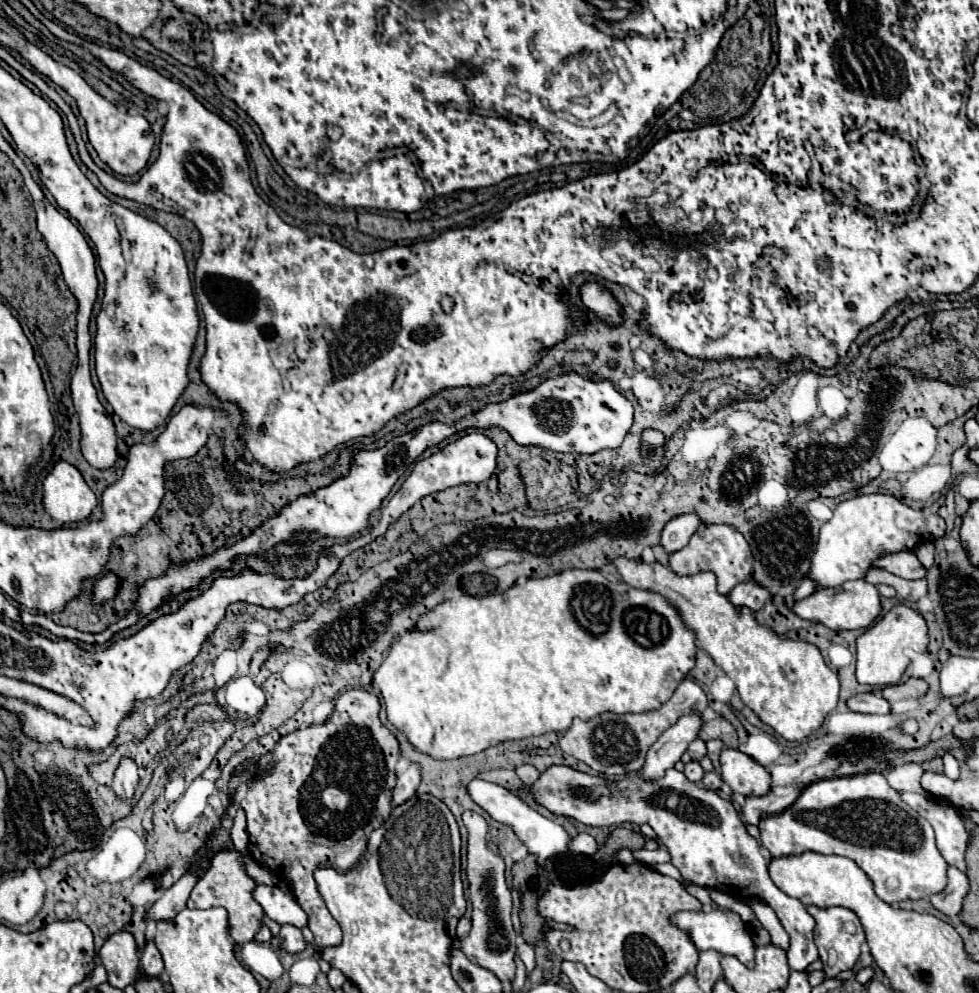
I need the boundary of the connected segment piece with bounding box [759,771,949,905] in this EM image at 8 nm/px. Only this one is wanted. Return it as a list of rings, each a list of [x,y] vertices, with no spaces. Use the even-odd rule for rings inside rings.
[[[869,771],[853,777],[821,779],[807,785],[799,795],[799,799],[785,811],[763,817],[759,829],[761,829],[761,845],[767,847],[773,853],[773,857],[789,857],[813,851],[821,855],[843,855],[853,859],[873,879],[875,893],[879,895],[879,899],[891,905],[905,899],[925,899],[929,895],[943,891],[947,885],[949,865],[935,845],[935,835],[929,821],[927,827],[923,827],[923,823],[925,823],[923,817],[901,801],[899,793],[889,787],[887,779],[881,773]]]

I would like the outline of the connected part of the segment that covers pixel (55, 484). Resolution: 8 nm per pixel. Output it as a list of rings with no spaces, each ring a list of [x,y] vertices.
[[[67,461],[55,463],[47,479],[43,481],[43,487],[45,511],[55,521],[83,521],[93,513],[97,505],[97,497],[91,491],[91,487],[85,483],[81,473]]]

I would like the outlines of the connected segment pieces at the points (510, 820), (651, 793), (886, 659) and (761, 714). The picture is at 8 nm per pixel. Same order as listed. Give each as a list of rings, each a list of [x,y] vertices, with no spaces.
[[[473,779],[469,783],[469,795],[471,799],[481,805],[495,821],[511,827],[515,831],[515,835],[519,837],[519,841],[529,849],[529,853],[533,853],[537,857],[537,865],[545,867],[549,859],[563,855],[569,851],[569,843],[571,843],[571,835],[555,821],[539,815],[535,809],[531,809],[525,801],[521,801],[517,795],[513,795],[511,791],[495,785],[495,783],[487,783],[481,779]]]
[[[567,765],[549,767],[529,791],[535,801],[551,813],[573,817],[585,825],[611,827],[625,821],[635,825],[649,823],[661,843],[669,849],[671,863],[679,869],[683,879],[733,897],[759,897],[769,903],[791,937],[791,947],[787,951],[791,971],[805,973],[807,967],[817,961],[819,955],[813,943],[815,919],[807,913],[807,907],[803,907],[799,899],[785,895],[771,881],[767,869],[769,863],[761,855],[759,841],[747,833],[733,803],[723,799],[719,793],[687,781],[687,777],[677,769],[669,769],[653,783],[643,781],[639,775],[631,775],[621,783],[611,783],[603,777],[593,777]]]
[[[907,605],[893,607],[881,621],[869,627],[857,639],[857,681],[863,685],[895,685],[905,673],[911,655],[927,651],[927,625],[925,619]]]
[[[625,557],[615,559],[615,565],[627,585],[659,593],[677,609],[683,625],[695,633],[697,645],[733,679],[741,701],[785,741],[805,741],[821,729],[825,717],[837,707],[839,679],[823,661],[819,649],[805,641],[779,637],[759,625],[749,609],[739,611],[725,595],[717,593],[713,573],[679,577],[661,563],[647,565]]]

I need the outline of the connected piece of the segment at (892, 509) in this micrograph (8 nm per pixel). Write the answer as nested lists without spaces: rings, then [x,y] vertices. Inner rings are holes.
[[[873,493],[857,495],[839,503],[833,517],[823,523],[817,547],[811,555],[807,577],[815,581],[817,589],[839,587],[849,579],[863,579],[883,553],[899,553],[915,549],[919,541],[935,541],[945,535],[945,521],[929,511],[915,511],[891,495]]]

